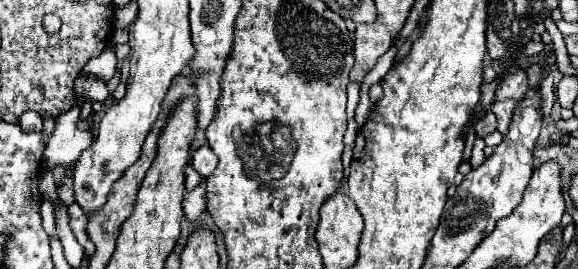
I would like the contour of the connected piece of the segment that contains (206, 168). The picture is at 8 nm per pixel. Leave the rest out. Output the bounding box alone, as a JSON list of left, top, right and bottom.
[191,144,217,176]

